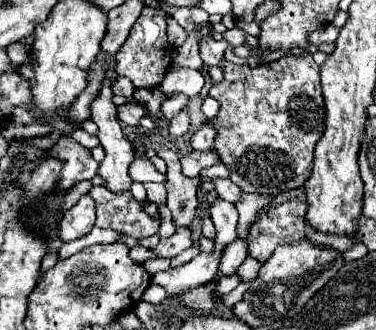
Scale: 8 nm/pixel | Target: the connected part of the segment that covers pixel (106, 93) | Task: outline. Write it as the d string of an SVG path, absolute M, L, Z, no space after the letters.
M106 68L104 70L104 82L100 86L100 94L96 94L96 102L92 102L92 122L98 126L98 140L102 144L102 148L106 150L106 158L100 164L98 174L102 178L106 178L106 188L112 192L122 192L128 190L132 180L128 176L128 166L135 158L135 150L132 150L130 142L122 138L122 128L118 124L118 116L116 116L116 104L112 102L114 94L112 94L112 84L116 82L118 74L114 68Z

